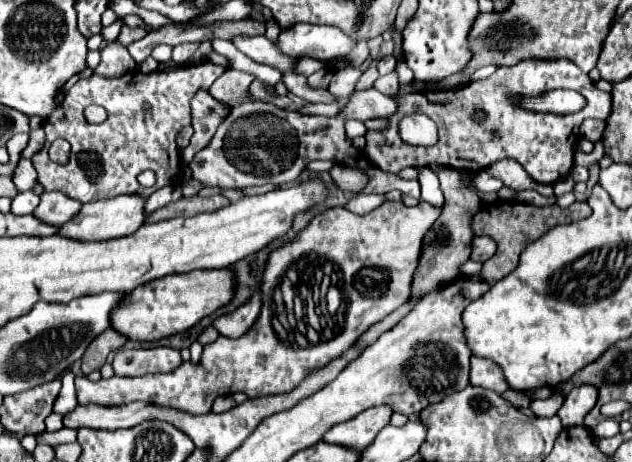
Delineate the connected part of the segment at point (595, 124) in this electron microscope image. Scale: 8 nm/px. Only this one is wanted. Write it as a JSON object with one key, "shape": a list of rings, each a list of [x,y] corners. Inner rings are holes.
{"shape":[[[588,118],[582,122],[580,126],[580,136],[590,140],[590,142],[596,142],[602,138],[602,132],[604,132],[604,122],[600,120],[594,120],[594,118]]]}

